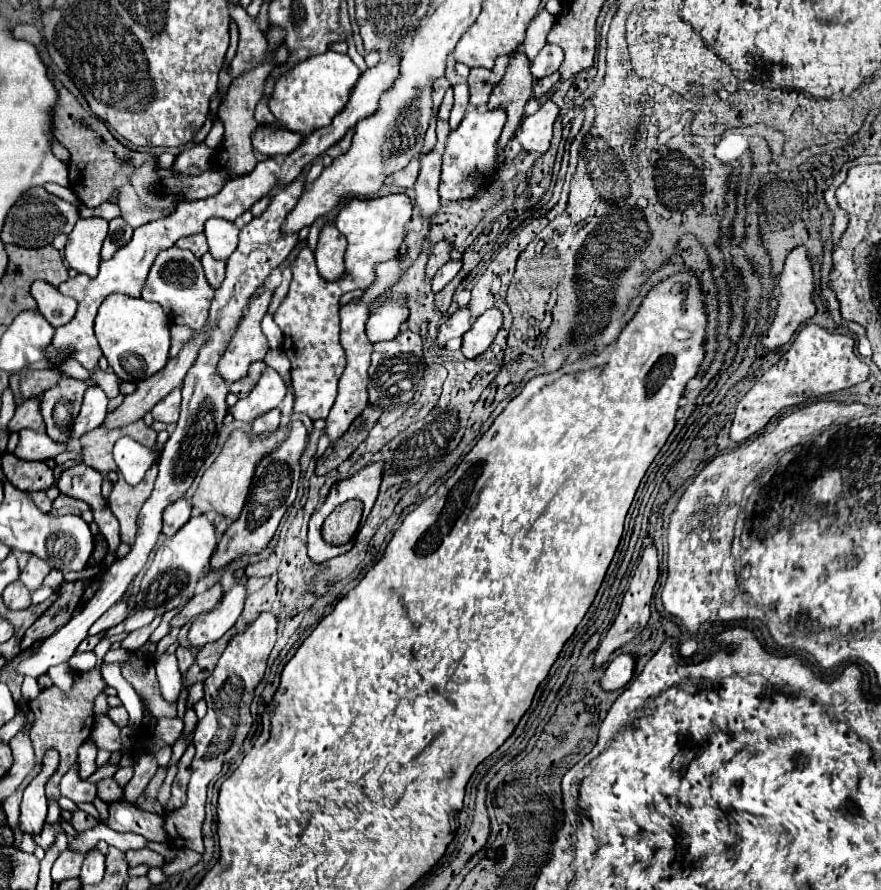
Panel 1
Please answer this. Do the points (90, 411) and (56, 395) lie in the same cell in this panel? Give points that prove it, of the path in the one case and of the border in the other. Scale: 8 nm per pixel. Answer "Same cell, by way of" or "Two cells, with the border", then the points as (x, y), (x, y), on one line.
Two cells, with the border (72, 439), (71, 426), (73, 425), (75, 418), (77, 418), (77, 416), (79, 415), (84, 400), (85, 392), (89, 389), (89, 386), (91, 384)

